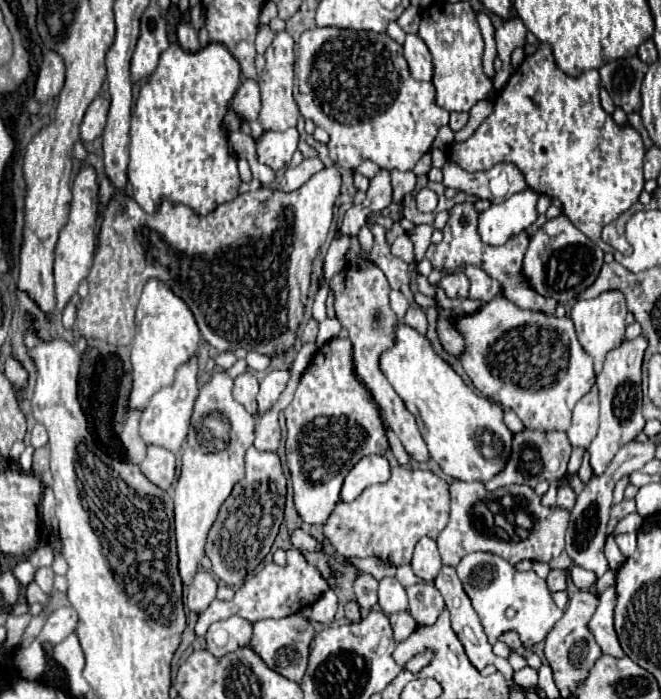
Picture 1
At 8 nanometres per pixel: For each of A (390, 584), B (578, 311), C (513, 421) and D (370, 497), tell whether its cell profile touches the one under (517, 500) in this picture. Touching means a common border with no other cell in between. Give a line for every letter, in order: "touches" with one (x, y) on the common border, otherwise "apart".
A: apart
B: apart
C: apart
D: touches (449, 510)

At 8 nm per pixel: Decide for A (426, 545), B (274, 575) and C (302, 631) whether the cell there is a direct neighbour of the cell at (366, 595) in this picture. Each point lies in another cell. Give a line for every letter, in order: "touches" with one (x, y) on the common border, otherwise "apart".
A: apart
B: apart
C: apart

